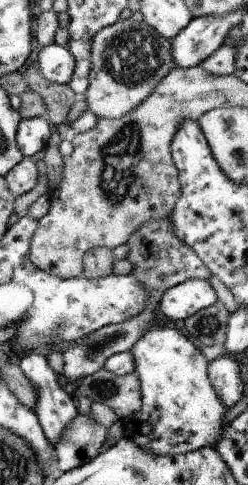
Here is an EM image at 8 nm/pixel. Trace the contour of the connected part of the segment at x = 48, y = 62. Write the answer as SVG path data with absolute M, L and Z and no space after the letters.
M56 43L37 50L36 60L42 76L56 84L69 84L76 71L76 57Z

